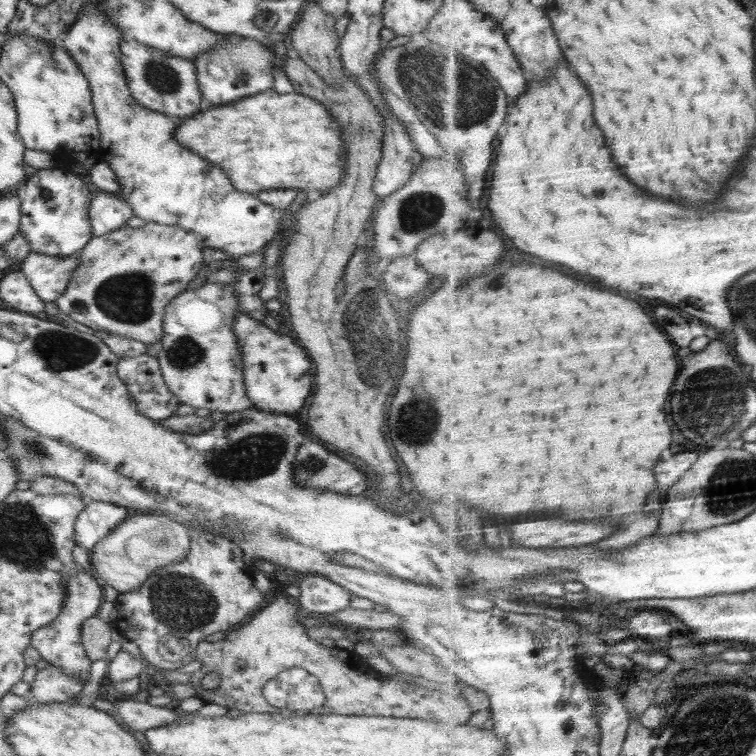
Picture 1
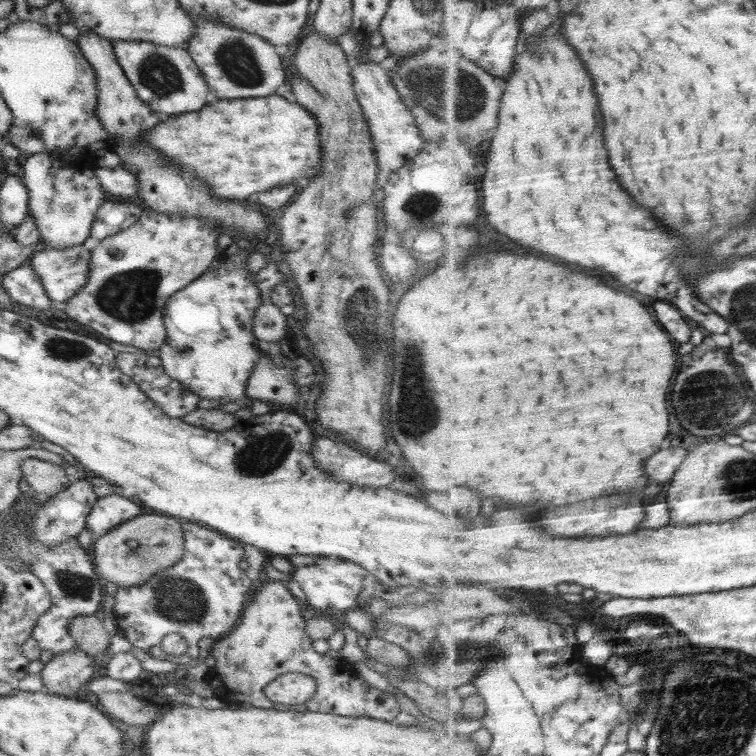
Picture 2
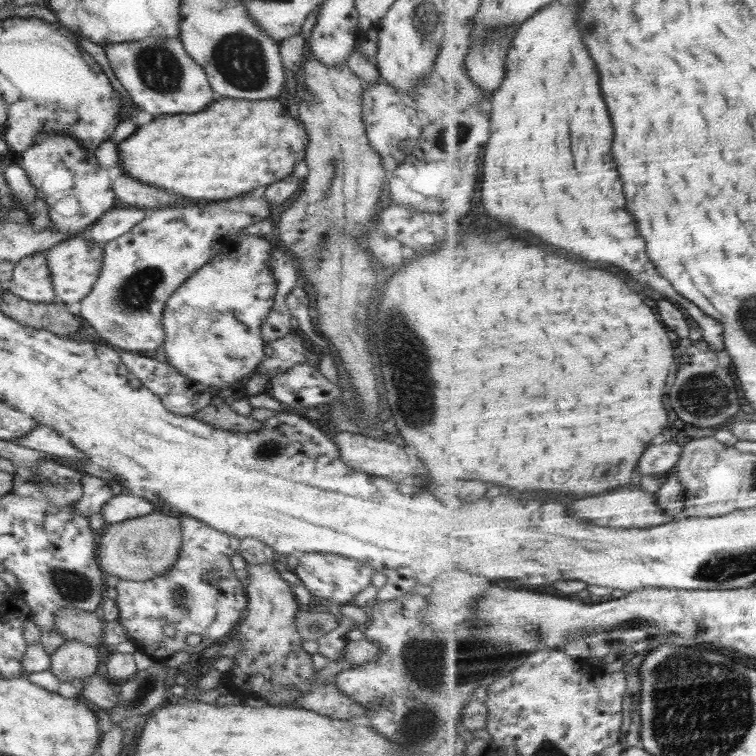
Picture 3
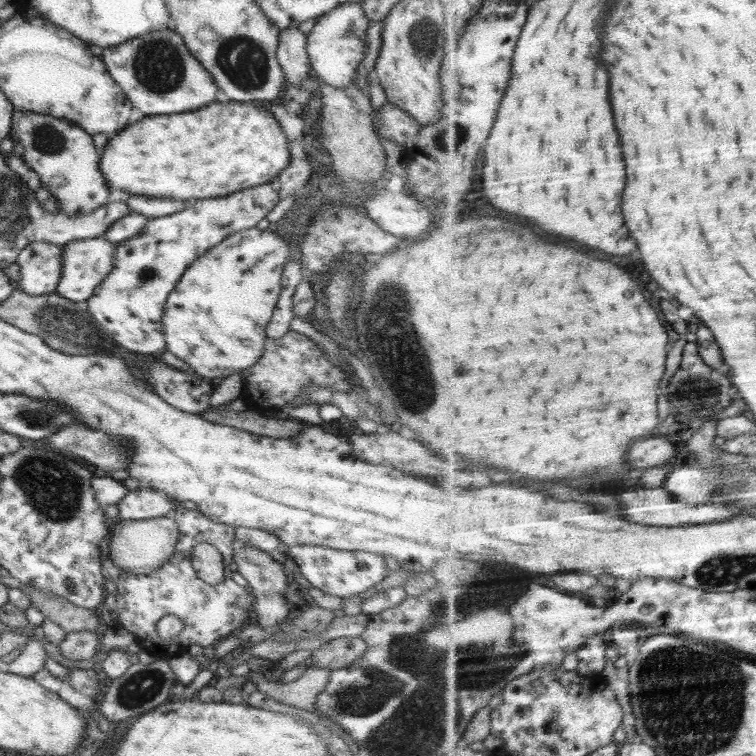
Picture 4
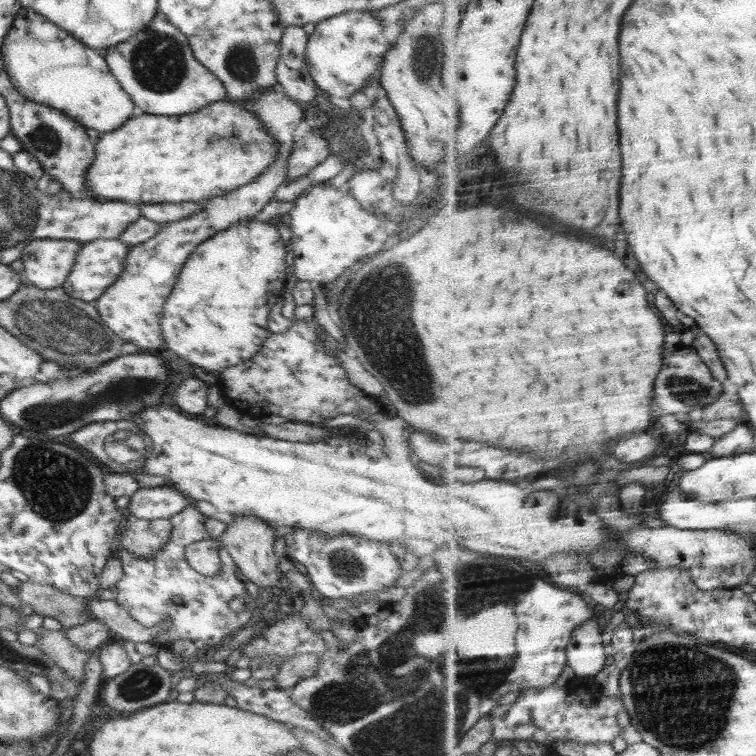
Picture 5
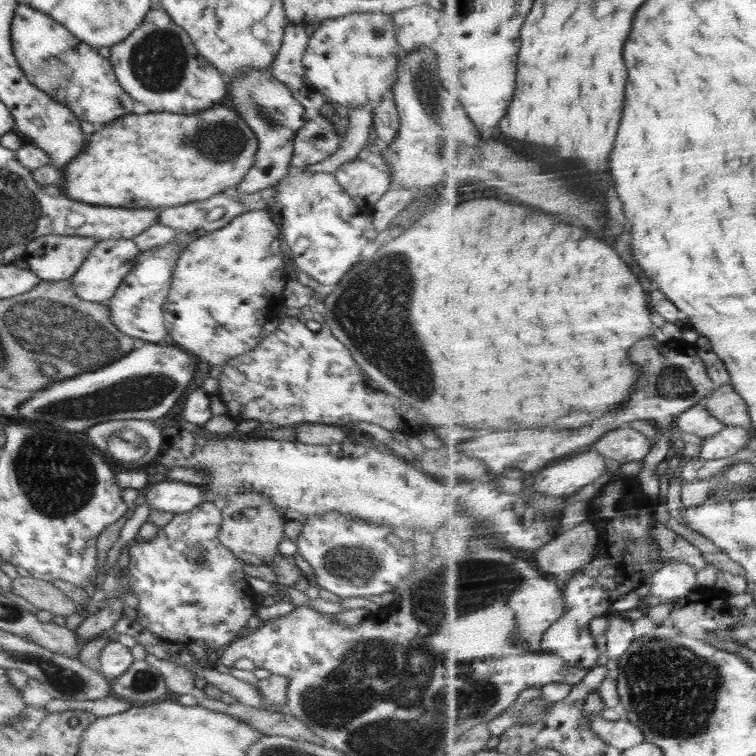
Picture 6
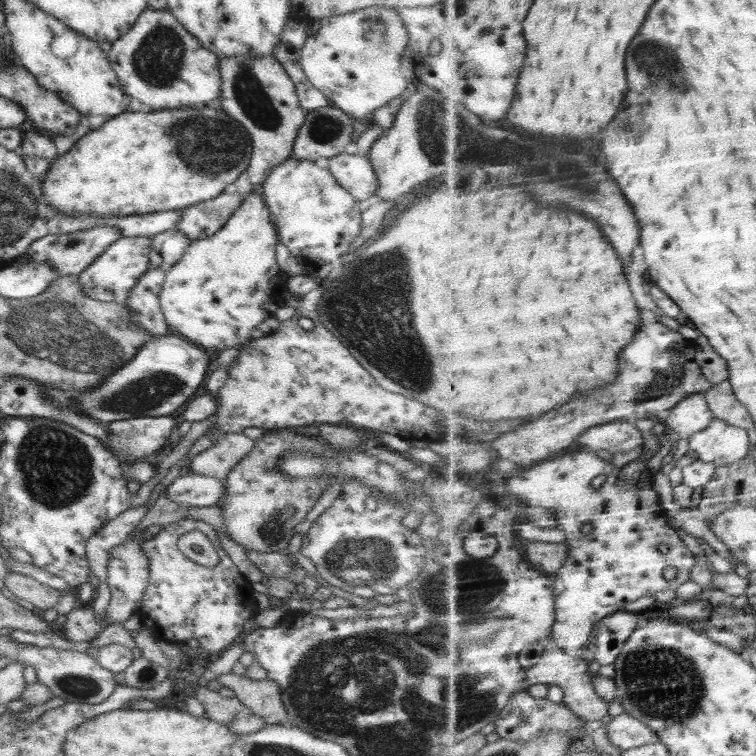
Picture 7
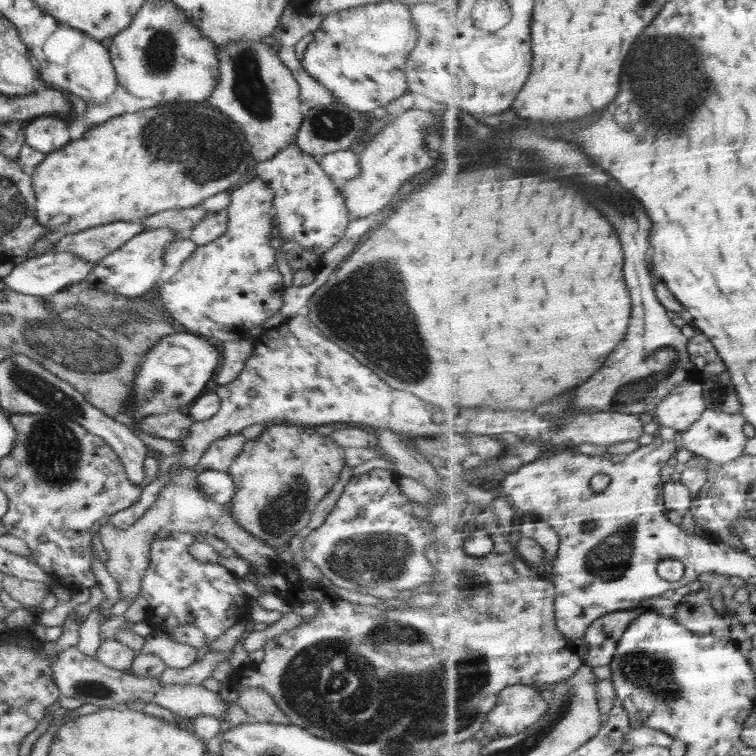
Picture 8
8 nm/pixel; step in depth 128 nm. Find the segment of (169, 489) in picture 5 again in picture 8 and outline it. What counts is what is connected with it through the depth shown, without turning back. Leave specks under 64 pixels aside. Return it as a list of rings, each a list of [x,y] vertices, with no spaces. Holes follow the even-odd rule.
[[[202,471],[197,476],[197,483],[199,489],[205,492],[210,500],[225,506],[232,502],[233,494],[237,490],[237,485],[228,471]]]

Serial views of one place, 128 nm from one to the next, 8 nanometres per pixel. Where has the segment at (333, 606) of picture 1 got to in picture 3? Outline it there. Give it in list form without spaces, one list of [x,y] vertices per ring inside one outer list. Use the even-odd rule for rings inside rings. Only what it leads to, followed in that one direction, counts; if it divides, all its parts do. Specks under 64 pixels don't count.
[[[304,552],[294,570],[302,584],[309,590],[314,601],[326,598],[336,604],[352,603],[359,592],[371,584],[375,570],[365,562],[352,560],[338,554]]]

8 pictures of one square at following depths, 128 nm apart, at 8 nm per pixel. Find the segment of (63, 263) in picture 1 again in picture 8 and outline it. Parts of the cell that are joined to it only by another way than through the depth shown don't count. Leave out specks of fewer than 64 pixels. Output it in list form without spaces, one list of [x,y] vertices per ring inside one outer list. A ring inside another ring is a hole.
[[[153,228],[152,230],[144,230],[128,239],[118,250],[113,250],[108,256],[98,261],[90,271],[90,274],[85,278],[87,284],[92,288],[99,288],[102,292],[110,292],[119,294],[124,297],[143,297],[146,292],[154,286],[162,286],[165,281],[159,278],[164,266],[163,252],[165,248],[174,239],[184,239],[186,236],[177,230],[170,230],[169,228]]]

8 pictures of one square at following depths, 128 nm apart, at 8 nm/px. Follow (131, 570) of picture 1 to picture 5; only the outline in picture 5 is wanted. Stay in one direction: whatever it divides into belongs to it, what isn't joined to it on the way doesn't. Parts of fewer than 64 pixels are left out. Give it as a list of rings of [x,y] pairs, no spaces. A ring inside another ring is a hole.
[[[169,519],[130,520],[117,538],[117,545],[135,556],[154,556],[171,537]]]

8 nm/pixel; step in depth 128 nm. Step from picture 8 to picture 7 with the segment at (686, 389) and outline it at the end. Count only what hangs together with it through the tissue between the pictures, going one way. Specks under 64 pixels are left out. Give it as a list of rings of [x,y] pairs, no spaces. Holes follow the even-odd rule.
[[[697,393],[670,410],[662,421],[668,429],[677,431],[682,439],[690,439],[694,434],[710,428],[714,419],[715,414],[710,409],[706,396]]]

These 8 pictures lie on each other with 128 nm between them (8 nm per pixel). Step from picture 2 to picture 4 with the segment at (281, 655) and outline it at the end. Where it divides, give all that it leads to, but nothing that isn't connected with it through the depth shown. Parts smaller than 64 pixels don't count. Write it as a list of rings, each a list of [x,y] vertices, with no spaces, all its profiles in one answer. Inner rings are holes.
[[[237,543],[236,549],[233,551],[233,561],[238,565],[236,570],[248,581],[249,591],[255,598],[252,607],[256,612],[257,625],[274,631],[287,620],[291,607],[285,599],[284,590],[290,583],[283,571],[283,565],[272,559],[267,552],[242,543]]]

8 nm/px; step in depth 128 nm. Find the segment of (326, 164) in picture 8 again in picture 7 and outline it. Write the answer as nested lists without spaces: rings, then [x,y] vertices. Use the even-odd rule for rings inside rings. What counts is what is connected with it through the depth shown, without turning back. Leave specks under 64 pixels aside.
[[[340,153],[327,161],[327,170],[355,200],[368,200],[375,195],[376,173],[372,170],[372,164],[368,162],[367,156]]]

